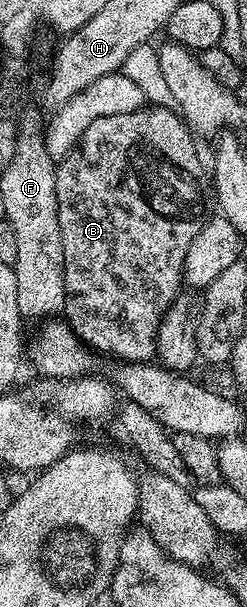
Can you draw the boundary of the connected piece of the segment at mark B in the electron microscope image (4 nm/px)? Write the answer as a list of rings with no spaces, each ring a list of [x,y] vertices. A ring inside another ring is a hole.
[[[150,105],[148,108],[123,115],[103,116],[87,124],[77,145],[65,158],[56,163],[55,169],[57,171],[55,176],[57,220],[59,236],[63,240],[63,268],[65,269],[64,317],[75,337],[88,346],[90,351],[101,356],[110,354],[113,358],[121,358],[122,363],[148,363],[156,355],[156,334],[161,319],[168,312],[169,306],[178,301],[177,289],[182,289],[183,286],[183,275],[178,259],[175,260],[173,257],[177,253],[178,257],[188,247],[189,239],[195,233],[195,227],[202,221],[200,182],[202,179],[199,177],[199,165],[195,156],[195,136],[176,110],[168,110],[161,106]]]

